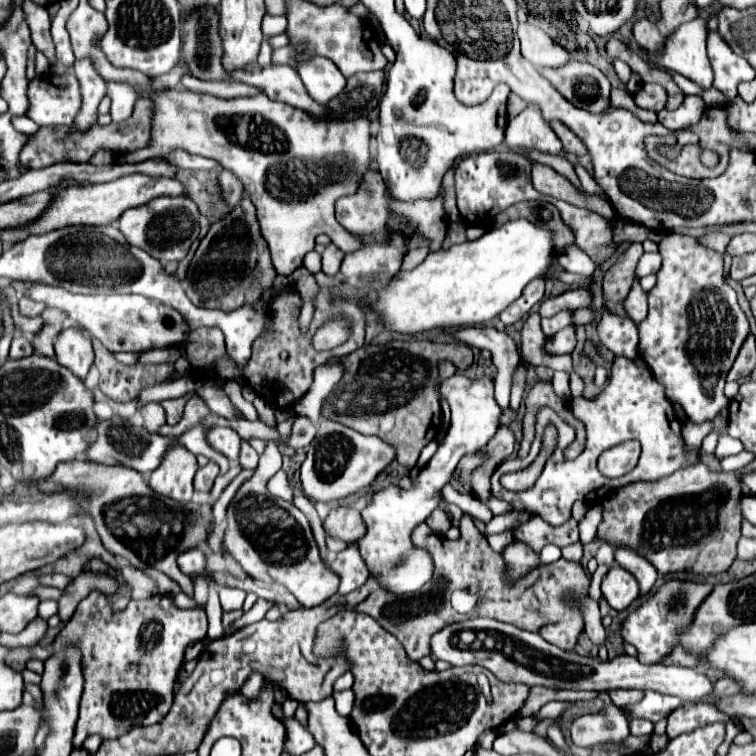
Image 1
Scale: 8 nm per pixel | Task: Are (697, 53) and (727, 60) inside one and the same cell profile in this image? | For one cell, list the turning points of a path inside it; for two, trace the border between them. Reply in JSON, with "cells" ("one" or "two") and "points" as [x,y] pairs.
{"cells":"two","points":[[710,31],[707,38],[707,54],[709,60],[711,61],[711,66],[714,72],[713,85]]}

